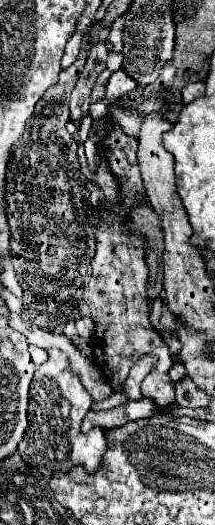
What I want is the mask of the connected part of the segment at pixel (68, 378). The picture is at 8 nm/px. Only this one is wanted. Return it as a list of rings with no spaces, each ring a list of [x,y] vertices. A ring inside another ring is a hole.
[[[47,348],[47,354],[47,362],[37,366],[35,378],[31,380],[31,398],[27,408],[29,424],[17,452],[29,466],[41,466],[43,470],[39,472],[45,472],[49,478],[55,472],[67,472],[79,464],[85,466],[87,472],[95,472],[99,470],[101,458],[107,450],[105,432],[99,427],[87,434],[79,432],[83,416],[91,410],[91,396],[81,384],[81,378],[69,368],[69,360],[63,352],[51,352],[51,348]],[[43,382],[53,382],[61,392],[51,392],[51,386],[45,386],[43,390]]]

